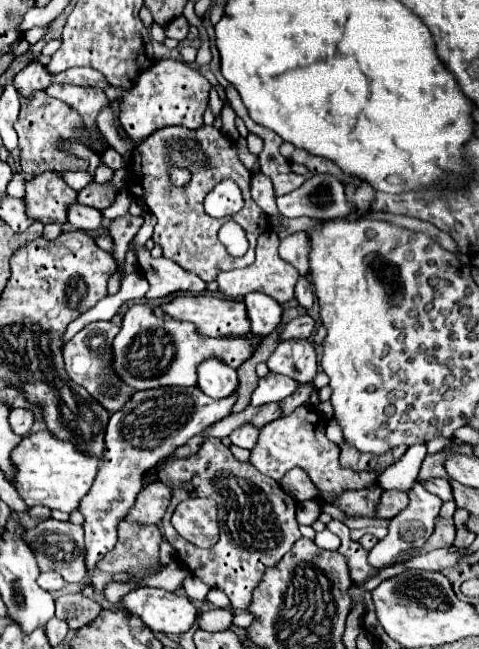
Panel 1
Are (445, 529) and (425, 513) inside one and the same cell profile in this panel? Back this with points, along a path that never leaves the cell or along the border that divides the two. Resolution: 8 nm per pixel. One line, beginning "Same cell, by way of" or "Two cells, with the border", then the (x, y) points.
Two cells, with the border (412, 550), (422, 547), (423, 542), (427, 541), (430, 535), (434, 532), (436, 523)

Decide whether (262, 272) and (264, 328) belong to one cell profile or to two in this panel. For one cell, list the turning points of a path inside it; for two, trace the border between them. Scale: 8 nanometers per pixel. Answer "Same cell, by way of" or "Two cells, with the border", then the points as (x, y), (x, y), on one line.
Two cells, with the border (241, 298), (245, 297), (249, 292), (259, 291), (264, 295), (271, 296), (271, 298), (274, 298), (281, 304)

